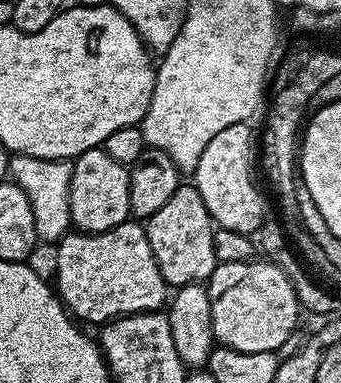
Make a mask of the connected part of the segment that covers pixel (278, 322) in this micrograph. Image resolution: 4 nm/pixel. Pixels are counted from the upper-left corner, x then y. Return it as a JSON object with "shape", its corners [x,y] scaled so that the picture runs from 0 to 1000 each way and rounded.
{"shape":[[[792,681],[642,687],[613,731],[633,898],[707,922],[815,919],[877,843],[877,778],[848,723]]]}

